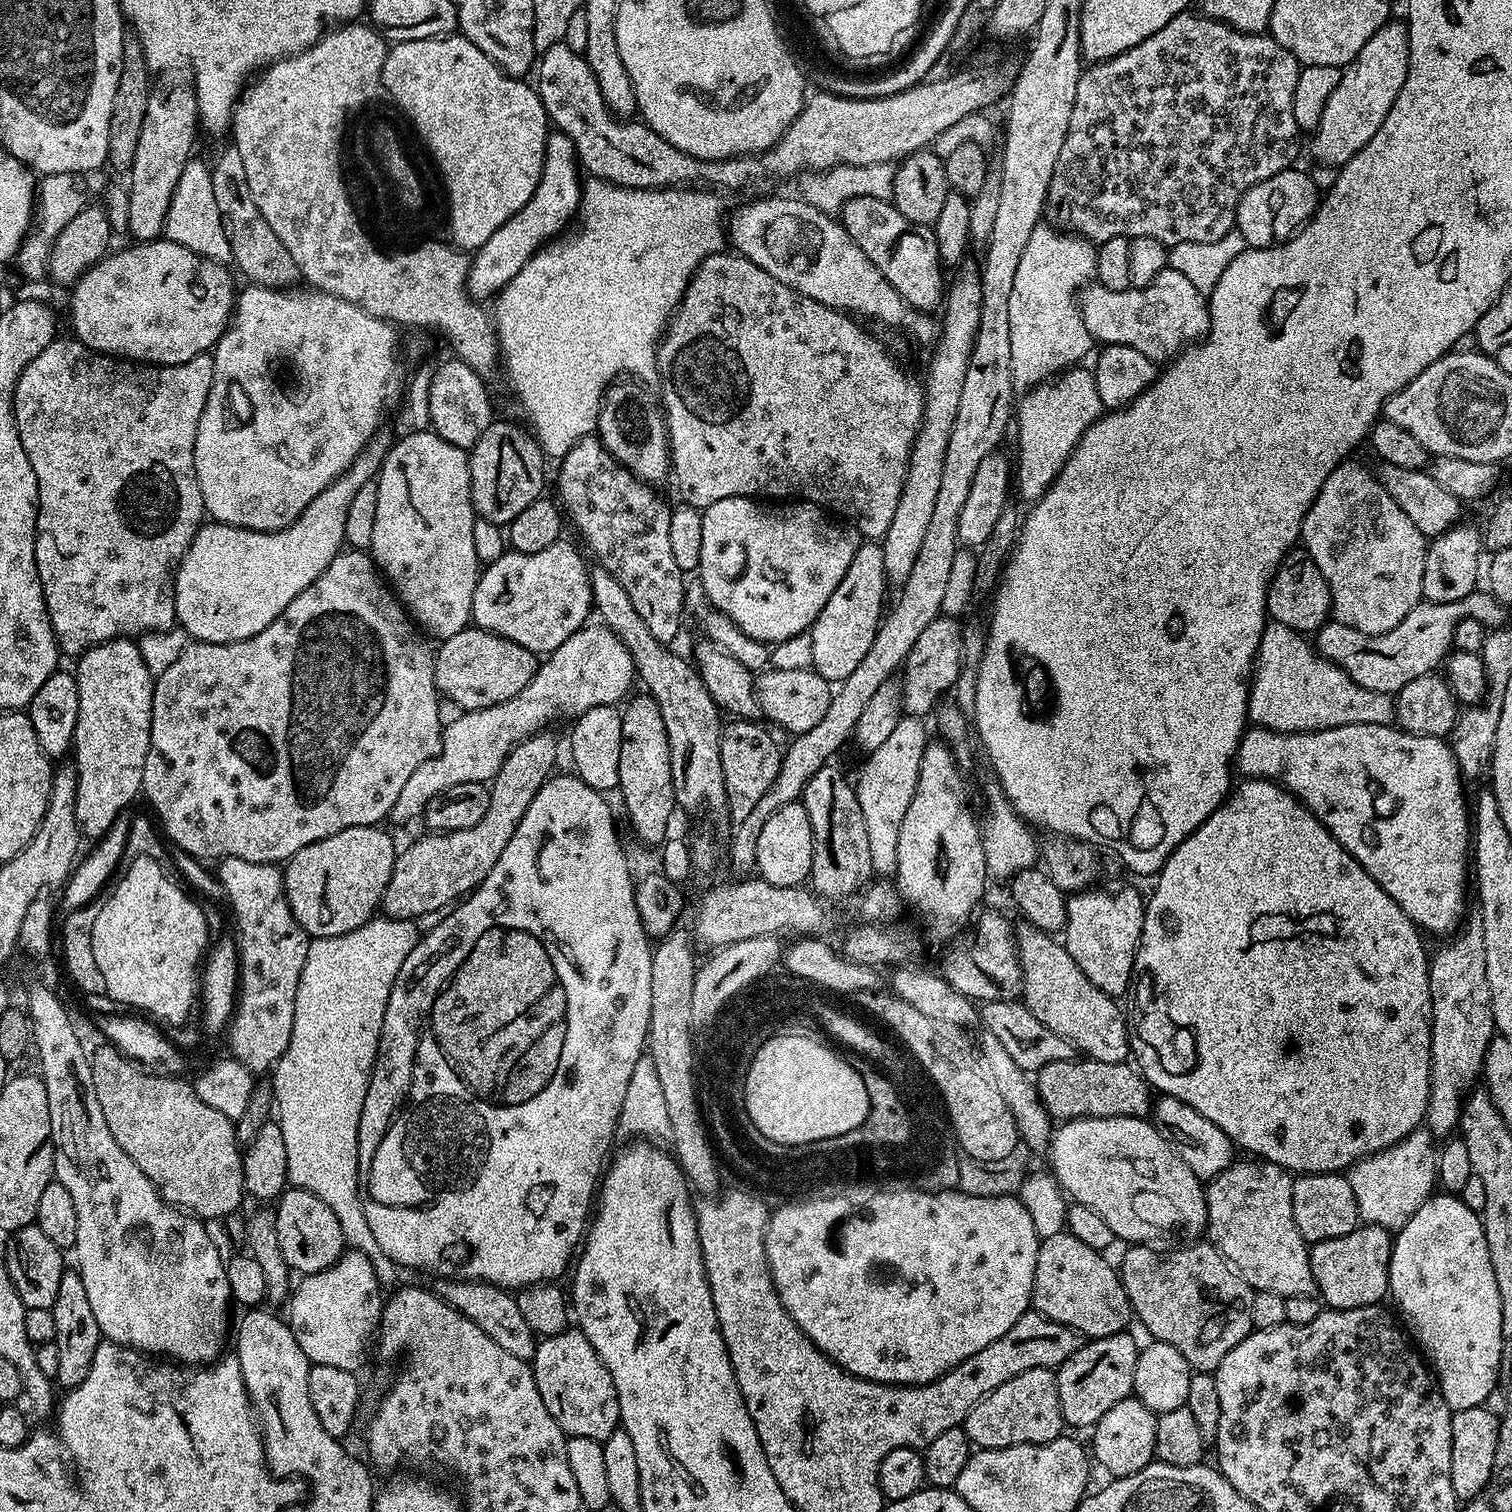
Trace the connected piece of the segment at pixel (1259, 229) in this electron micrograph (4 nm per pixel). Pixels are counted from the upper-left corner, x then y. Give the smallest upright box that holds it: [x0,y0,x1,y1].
[1235,168,1317,248]

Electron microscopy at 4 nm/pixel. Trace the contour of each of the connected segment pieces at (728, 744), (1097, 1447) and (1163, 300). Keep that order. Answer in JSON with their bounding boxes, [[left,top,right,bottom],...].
[[720,718,782,822],[1090,1398,1157,1478],[1078,267,1210,362]]

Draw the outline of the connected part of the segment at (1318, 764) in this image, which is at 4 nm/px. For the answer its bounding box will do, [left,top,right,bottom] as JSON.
[1234,724,1470,938]

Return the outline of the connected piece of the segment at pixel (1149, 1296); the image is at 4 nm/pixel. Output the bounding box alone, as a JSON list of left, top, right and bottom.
[1118,1242,1254,1373]

